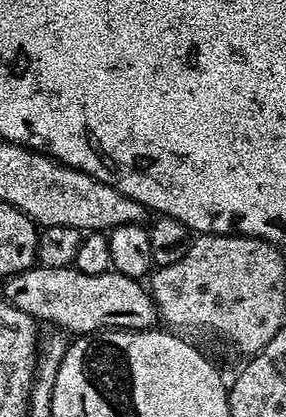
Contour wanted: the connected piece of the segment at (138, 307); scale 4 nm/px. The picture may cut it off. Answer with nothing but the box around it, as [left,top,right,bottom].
[60,267,158,336]

